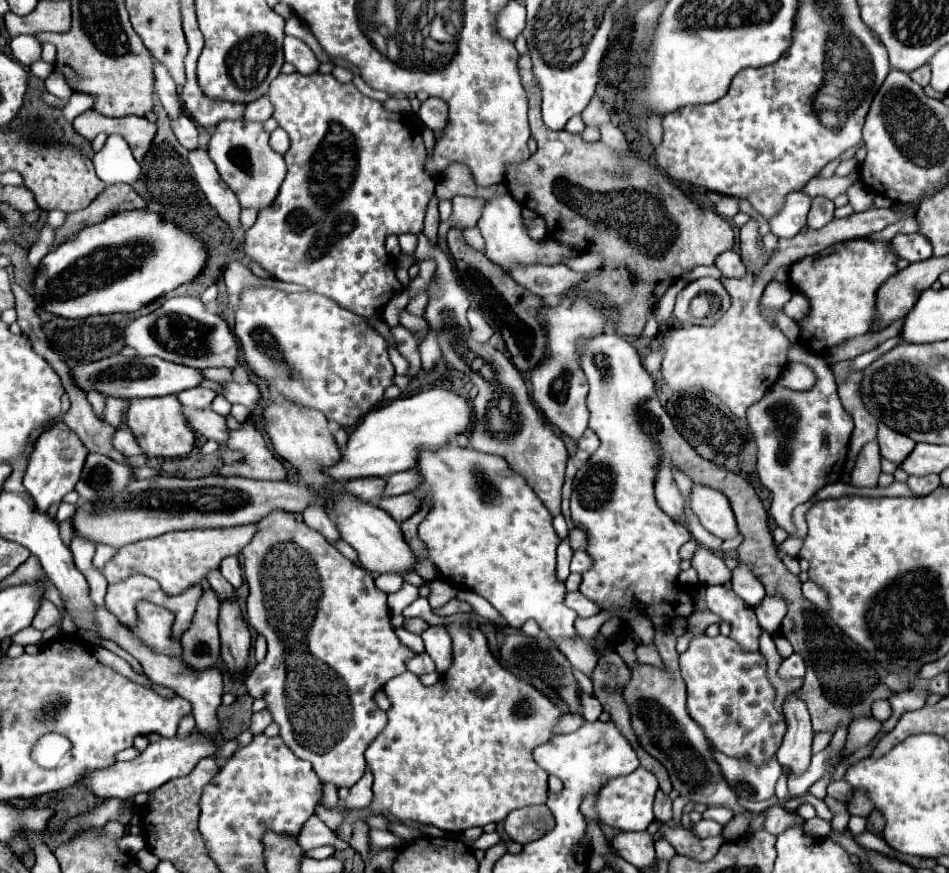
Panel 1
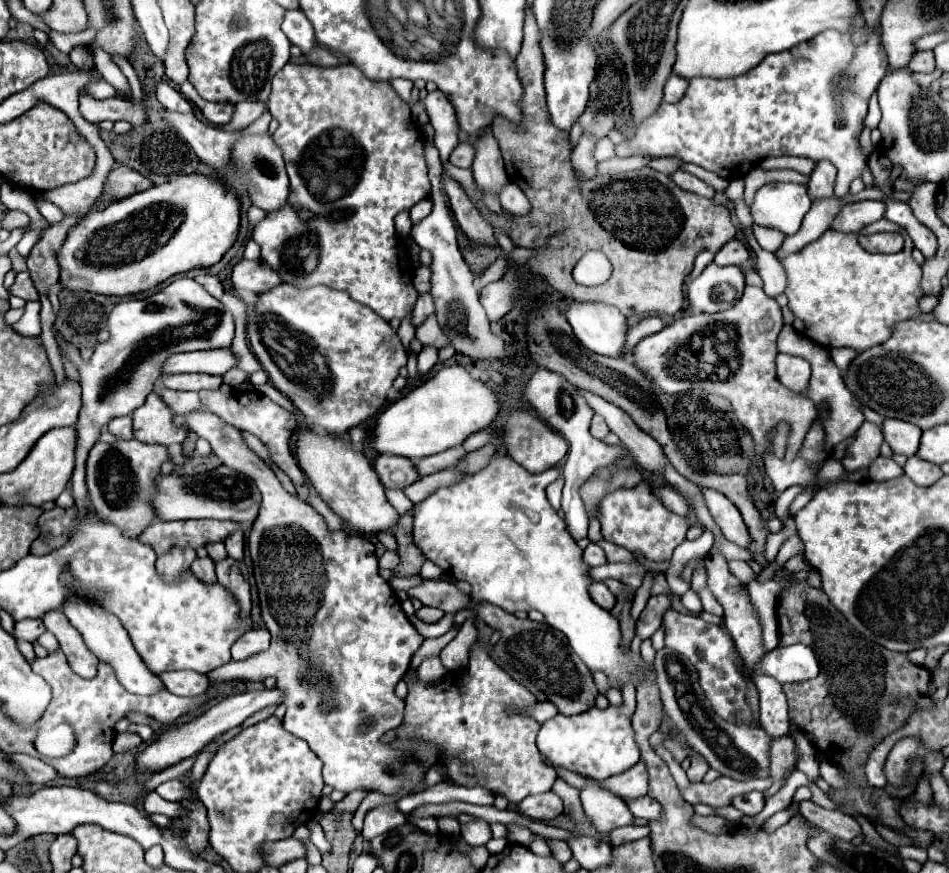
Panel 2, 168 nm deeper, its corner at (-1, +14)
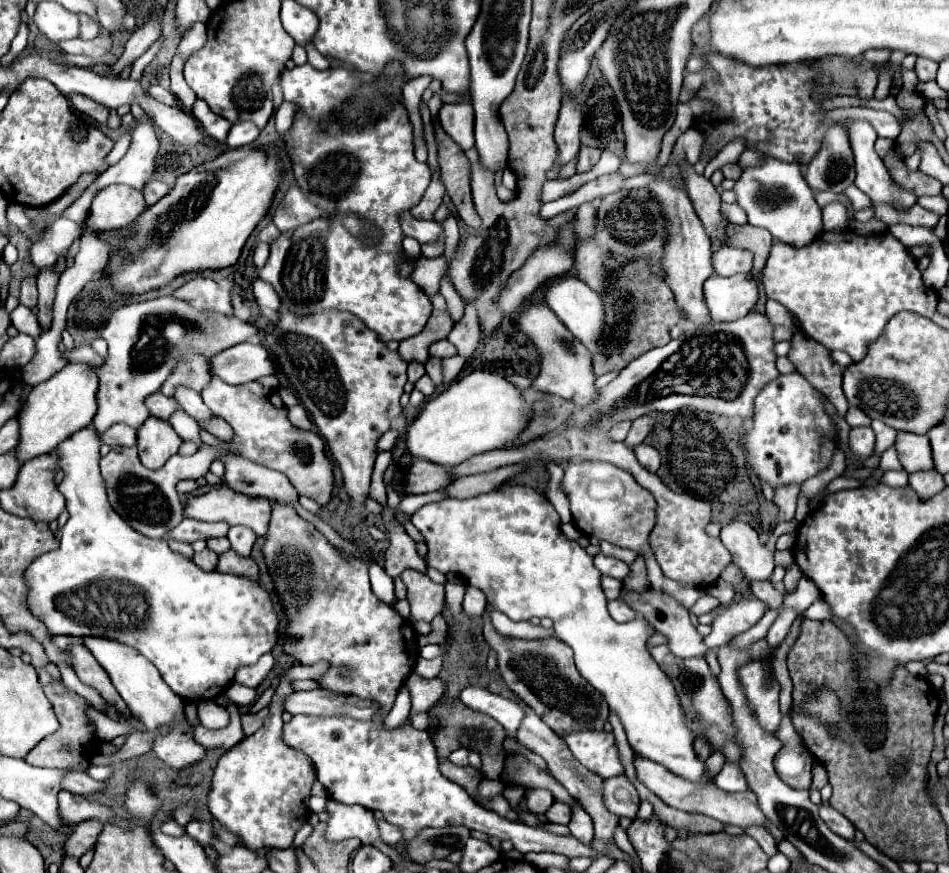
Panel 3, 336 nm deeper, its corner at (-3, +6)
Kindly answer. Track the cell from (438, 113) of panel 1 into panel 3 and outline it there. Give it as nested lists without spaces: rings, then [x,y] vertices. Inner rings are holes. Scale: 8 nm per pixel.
[[[471,102],[443,104],[439,110],[441,128],[449,134],[449,138],[459,144],[463,150],[469,150],[473,140],[473,106]]]

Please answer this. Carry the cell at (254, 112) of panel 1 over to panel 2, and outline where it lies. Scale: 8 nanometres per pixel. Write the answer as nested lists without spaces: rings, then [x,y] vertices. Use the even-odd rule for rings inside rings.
[[[239,102],[235,106],[235,112],[233,112],[233,118],[229,122],[229,128],[233,130],[239,130],[239,128],[247,128],[251,122],[255,122],[265,110],[265,104],[259,104],[259,102]]]

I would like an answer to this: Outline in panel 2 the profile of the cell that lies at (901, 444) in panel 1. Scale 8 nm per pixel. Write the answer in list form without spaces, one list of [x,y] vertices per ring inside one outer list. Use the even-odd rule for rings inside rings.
[[[887,418],[883,422],[883,436],[885,436],[885,442],[891,446],[893,454],[915,456],[919,450],[921,430],[915,424]]]

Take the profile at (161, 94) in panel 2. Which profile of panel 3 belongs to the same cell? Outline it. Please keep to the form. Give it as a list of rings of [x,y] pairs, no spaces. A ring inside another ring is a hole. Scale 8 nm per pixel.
[[[153,84],[153,86],[149,88],[149,94],[151,94],[155,100],[159,100],[159,102],[163,102],[163,104],[167,104],[167,106],[177,106],[177,98],[175,98],[169,90],[161,88],[159,84]]]

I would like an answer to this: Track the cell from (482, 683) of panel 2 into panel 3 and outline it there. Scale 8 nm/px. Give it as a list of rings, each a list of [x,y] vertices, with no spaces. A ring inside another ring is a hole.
[[[533,788],[525,794],[525,804],[527,804],[529,812],[543,814],[553,804],[553,794],[545,788]]]

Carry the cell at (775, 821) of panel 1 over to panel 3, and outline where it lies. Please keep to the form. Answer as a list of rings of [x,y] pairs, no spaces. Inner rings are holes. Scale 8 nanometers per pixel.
[[[821,806],[821,808],[819,808],[819,816],[821,816],[821,820],[823,820],[835,834],[839,834],[839,836],[845,838],[845,840],[853,840],[853,836],[855,836],[855,826],[853,826],[849,820],[845,820],[845,816],[841,816],[835,808],[831,808],[831,806]]]

